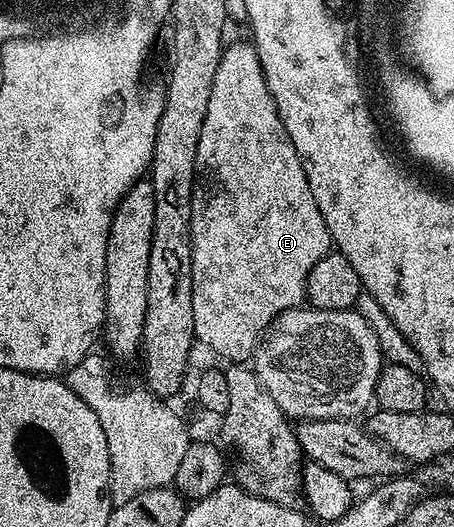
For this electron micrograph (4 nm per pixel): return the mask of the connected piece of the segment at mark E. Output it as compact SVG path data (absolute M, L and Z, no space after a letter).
M252 44L233 45L222 52L219 67L215 71L215 83L211 83L211 100L207 102L207 119L203 119L203 131L199 131L199 147L195 159L195 179L191 199L191 311L193 312L193 335L213 353L226 357L229 363L245 363L256 354L263 334L277 320L277 316L288 309L298 308L306 300L308 275L315 263L331 252L329 228L311 195L303 163L279 119L279 111L267 91L267 79L259 63L259 55Z

